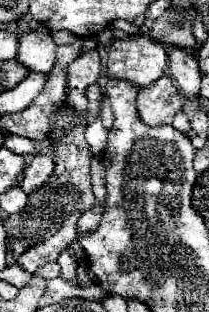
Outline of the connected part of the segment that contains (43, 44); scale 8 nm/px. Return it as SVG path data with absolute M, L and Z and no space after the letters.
M39 24L39 28L31 30L21 38L17 60L33 72L49 74L55 62L55 50L57 50L57 44L53 42L53 34L49 26Z

